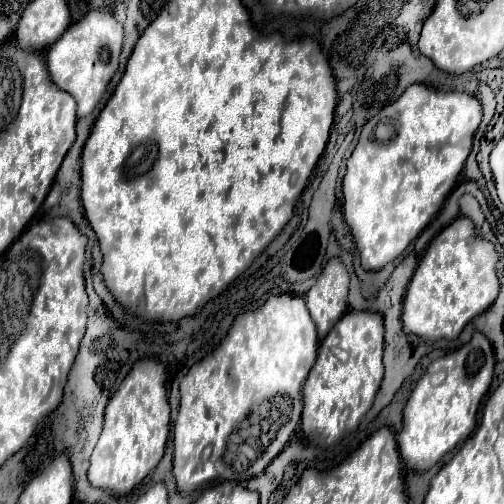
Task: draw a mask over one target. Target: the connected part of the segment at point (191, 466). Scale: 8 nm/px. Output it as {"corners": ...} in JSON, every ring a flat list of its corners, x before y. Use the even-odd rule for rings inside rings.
{"corners":[[288,294,270,296,258,310,246,312,232,322,232,328,228,330,220,346,202,362,194,364,180,384,180,410,174,422,174,478,182,492,192,492,200,484,214,478,246,482,264,472,264,468,282,452,292,434,298,430,298,422,302,416,302,386,316,360,316,350,318,350,316,328,314,322,310,320,302,296,288,296],[230,438,234,440,238,438,238,444,246,444,246,448,254,452,254,462,250,462,250,456,246,456,246,452,240,452,244,446,230,448,232,442],[208,444,212,444,214,452,204,462,202,450]]}

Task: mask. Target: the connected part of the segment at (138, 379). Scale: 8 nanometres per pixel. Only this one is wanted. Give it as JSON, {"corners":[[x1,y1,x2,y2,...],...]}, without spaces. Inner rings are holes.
{"corners":[[140,358,134,362,120,388,110,398,104,412,104,428,92,452,88,478,92,486,114,492,116,496,128,494,140,484,160,462,170,434,170,404,166,388,166,368,160,360]]}

